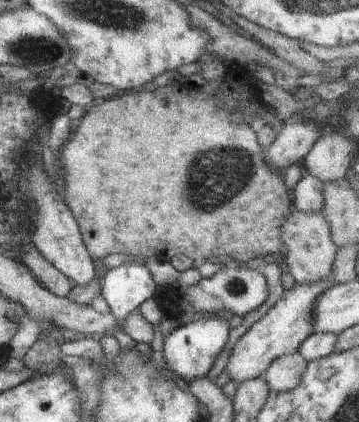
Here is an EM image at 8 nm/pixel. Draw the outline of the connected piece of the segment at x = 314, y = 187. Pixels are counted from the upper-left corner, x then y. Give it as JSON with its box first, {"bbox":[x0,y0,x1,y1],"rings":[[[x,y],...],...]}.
{"bbox":[294,173,323,214],"rings":[[[304,173],[294,188],[294,205],[298,212],[320,214],[323,210],[323,184],[317,177]]]}

